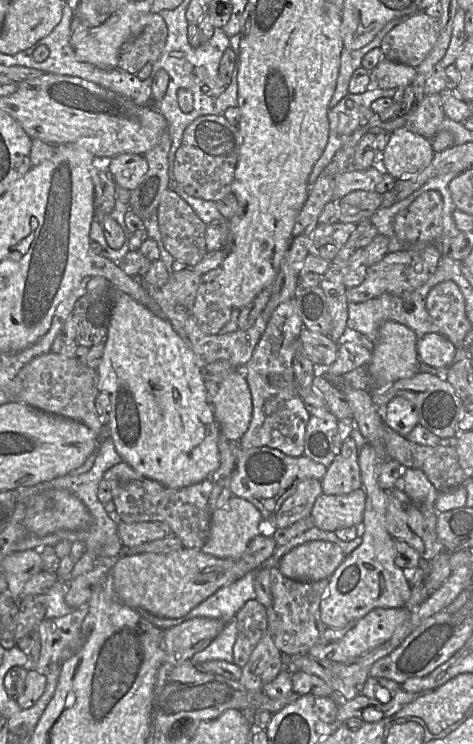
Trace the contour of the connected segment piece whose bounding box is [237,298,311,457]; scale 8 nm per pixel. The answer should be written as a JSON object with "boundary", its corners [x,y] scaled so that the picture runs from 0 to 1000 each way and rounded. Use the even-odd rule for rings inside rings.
{"boundary":[[[624,402],[594,407],[571,425],[529,484],[501,493],[518,504],[533,534],[531,565],[503,594],[510,602],[564,599],[617,614],[643,612],[643,585],[658,556],[630,530],[619,499],[622,474],[638,441]],[[571,504],[592,508],[573,513]]]}

